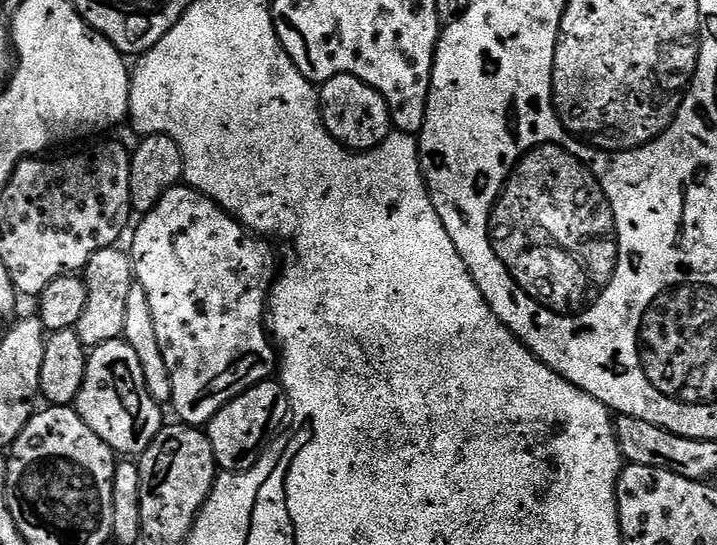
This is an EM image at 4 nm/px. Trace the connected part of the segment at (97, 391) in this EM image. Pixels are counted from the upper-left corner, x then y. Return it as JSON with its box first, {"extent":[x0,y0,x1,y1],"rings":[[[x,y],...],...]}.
{"extent":[75,339,166,458],"rings":[[[123,339],[111,340],[102,346],[91,349],[88,352],[88,365],[82,382],[82,390],[76,399],[75,409],[81,418],[112,447],[113,452],[124,458],[136,458],[148,449],[150,442],[160,432],[166,423],[163,416],[162,406],[154,398],[150,398],[150,390],[146,390],[146,378],[142,378],[142,362],[138,362],[138,354]]]}

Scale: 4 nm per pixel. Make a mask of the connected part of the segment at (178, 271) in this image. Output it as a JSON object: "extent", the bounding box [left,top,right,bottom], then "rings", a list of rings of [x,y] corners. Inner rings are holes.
{"extent":[131,186,278,426],"rings":[[[177,186],[162,194],[158,206],[143,213],[139,220],[136,233],[135,228],[131,233],[132,270],[135,283],[150,298],[154,334],[158,334],[166,370],[170,370],[171,407],[176,408],[183,423],[206,426],[226,402],[238,398],[250,386],[258,386],[258,382],[269,379],[277,371],[278,352],[266,327],[270,291],[268,259],[272,256],[269,241],[257,238],[210,198],[187,186]]]}

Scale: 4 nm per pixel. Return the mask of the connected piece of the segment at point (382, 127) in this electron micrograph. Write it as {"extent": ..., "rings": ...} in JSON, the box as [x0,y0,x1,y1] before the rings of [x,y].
{"extent":[318,76,393,152],"rings":[[[335,76],[325,80],[319,85],[318,95],[320,117],[324,119],[326,130],[345,148],[366,152],[369,148],[377,148],[390,135],[393,123],[388,103],[380,92],[357,76]]]}

